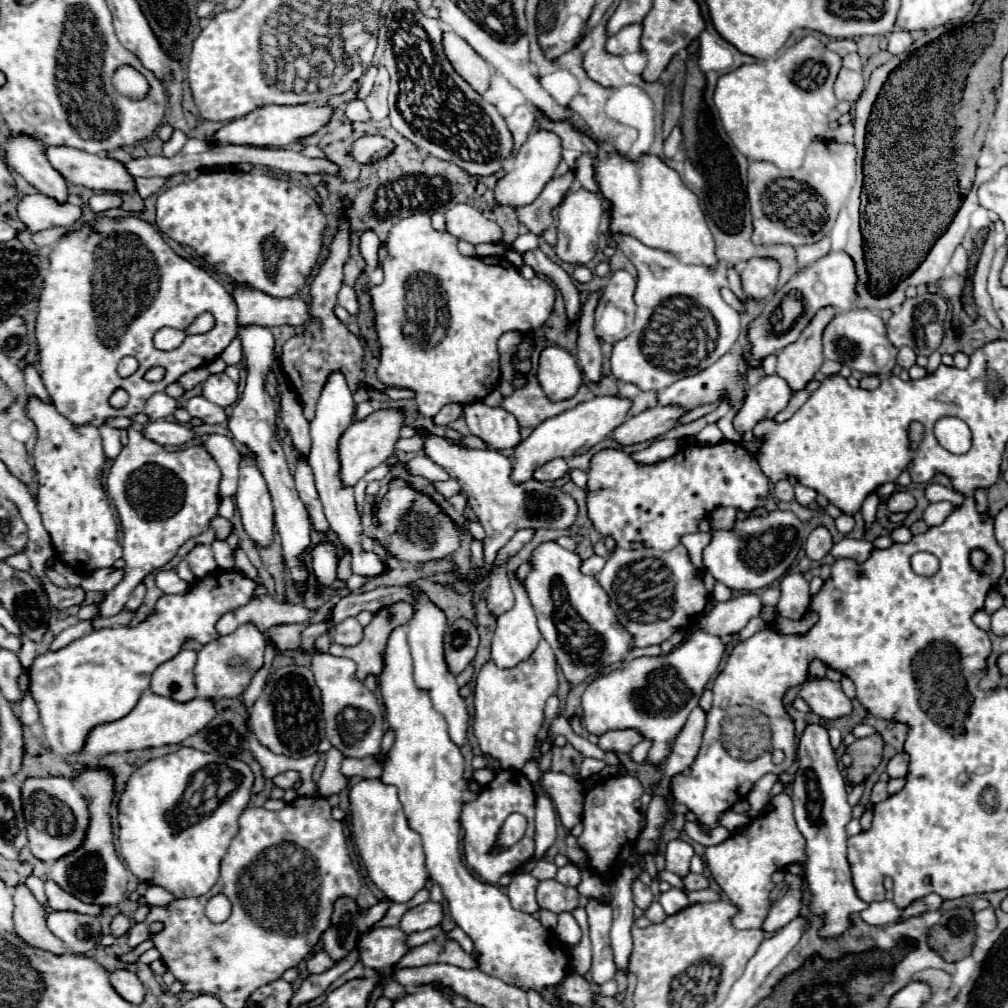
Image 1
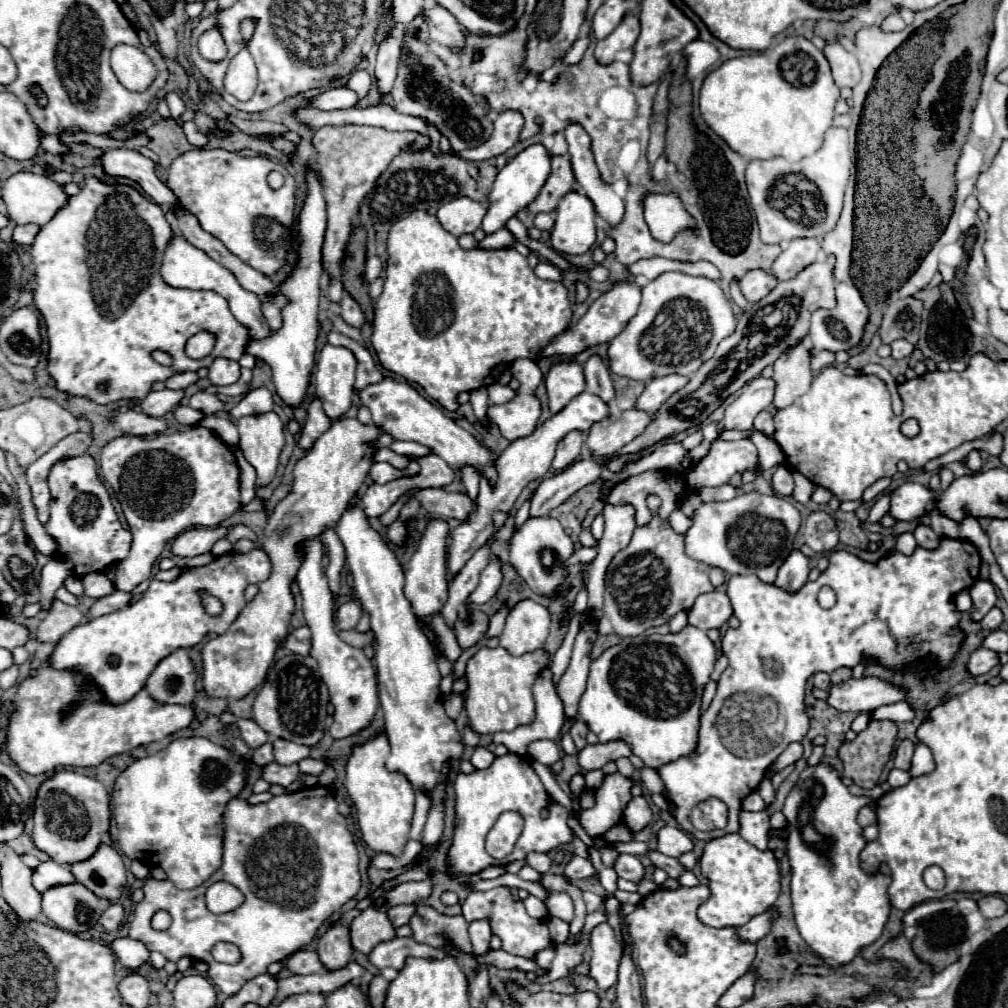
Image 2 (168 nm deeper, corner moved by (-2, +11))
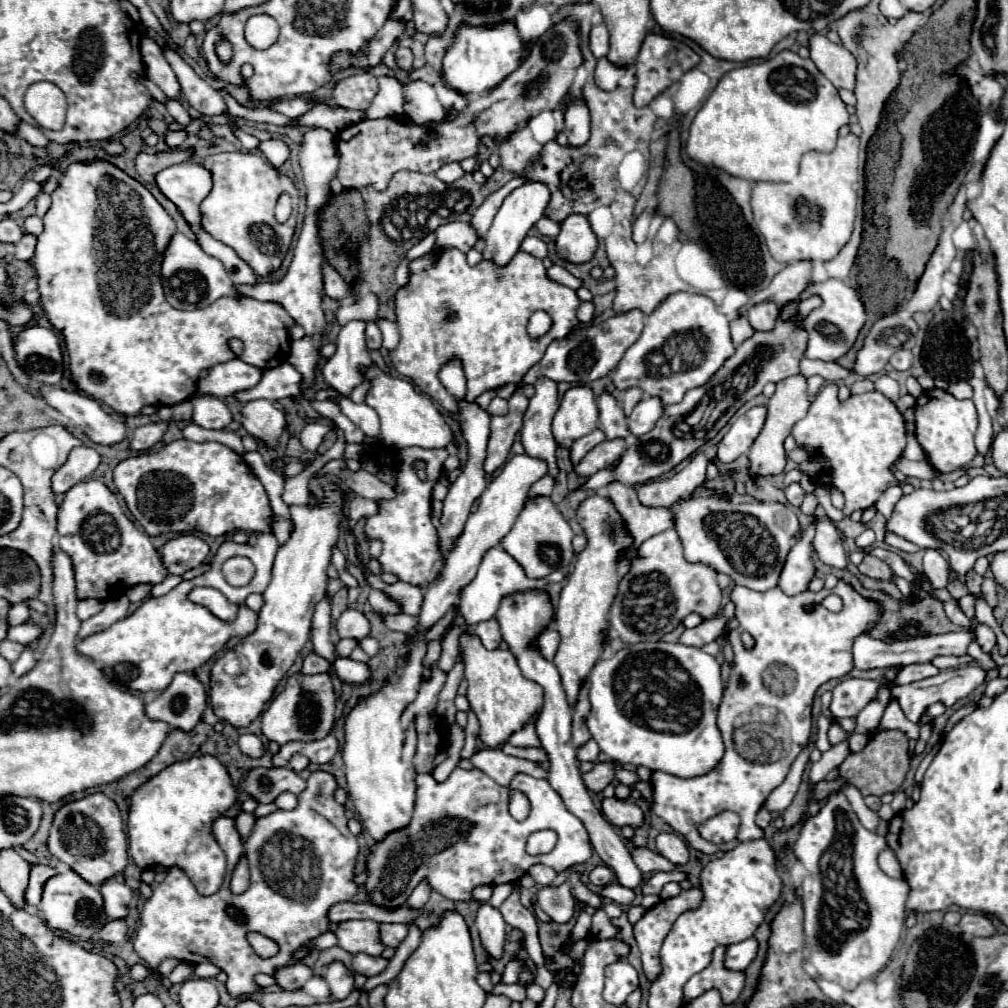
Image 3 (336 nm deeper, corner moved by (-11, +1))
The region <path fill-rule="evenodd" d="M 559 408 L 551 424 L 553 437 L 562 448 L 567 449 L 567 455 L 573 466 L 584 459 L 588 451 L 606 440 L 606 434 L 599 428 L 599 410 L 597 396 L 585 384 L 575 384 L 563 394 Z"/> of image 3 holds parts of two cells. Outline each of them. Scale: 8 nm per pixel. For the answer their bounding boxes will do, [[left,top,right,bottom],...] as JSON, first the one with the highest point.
[[551,384,599,449],[567,428,606,466]]

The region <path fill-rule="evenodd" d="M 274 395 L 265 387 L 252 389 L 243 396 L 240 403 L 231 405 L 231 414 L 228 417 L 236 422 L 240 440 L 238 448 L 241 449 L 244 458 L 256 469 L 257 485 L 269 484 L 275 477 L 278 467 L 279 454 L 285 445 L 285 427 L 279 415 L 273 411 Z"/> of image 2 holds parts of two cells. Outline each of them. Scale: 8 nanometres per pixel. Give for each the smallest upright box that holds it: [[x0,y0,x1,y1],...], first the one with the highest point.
[[230,387,274,421],[235,410,286,486]]

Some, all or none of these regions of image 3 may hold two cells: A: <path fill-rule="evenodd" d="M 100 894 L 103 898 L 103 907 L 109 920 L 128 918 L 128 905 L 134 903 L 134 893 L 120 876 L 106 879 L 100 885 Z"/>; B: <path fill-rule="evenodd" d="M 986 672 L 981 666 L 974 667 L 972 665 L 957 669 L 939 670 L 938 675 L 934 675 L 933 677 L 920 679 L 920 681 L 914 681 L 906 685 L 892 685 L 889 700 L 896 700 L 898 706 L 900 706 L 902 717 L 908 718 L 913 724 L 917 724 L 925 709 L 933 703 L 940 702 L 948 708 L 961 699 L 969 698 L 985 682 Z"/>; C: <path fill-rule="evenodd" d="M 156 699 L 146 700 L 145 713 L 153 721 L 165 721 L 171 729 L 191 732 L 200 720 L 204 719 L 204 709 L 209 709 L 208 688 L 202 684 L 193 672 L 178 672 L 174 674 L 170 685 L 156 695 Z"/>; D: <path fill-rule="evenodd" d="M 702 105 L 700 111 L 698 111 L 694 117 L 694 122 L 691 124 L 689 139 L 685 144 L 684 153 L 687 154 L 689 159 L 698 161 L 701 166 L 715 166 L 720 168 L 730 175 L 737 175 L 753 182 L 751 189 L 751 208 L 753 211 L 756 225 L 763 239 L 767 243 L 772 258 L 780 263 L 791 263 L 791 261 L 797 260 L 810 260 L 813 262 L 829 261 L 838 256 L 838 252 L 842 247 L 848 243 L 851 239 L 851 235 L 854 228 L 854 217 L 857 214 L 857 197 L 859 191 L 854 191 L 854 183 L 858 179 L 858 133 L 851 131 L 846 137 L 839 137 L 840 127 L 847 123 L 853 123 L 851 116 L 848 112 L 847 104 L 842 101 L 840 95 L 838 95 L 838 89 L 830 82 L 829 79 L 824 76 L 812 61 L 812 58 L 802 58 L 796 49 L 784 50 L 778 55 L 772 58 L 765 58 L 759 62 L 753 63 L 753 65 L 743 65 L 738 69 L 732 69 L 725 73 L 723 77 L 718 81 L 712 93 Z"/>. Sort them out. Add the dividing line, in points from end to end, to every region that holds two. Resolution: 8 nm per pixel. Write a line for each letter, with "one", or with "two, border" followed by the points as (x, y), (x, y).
A: one
B: one
C: one
D: two, border (839, 137), (830, 152), (807, 152), (800, 159), (799, 171), (791, 179), (753, 182)

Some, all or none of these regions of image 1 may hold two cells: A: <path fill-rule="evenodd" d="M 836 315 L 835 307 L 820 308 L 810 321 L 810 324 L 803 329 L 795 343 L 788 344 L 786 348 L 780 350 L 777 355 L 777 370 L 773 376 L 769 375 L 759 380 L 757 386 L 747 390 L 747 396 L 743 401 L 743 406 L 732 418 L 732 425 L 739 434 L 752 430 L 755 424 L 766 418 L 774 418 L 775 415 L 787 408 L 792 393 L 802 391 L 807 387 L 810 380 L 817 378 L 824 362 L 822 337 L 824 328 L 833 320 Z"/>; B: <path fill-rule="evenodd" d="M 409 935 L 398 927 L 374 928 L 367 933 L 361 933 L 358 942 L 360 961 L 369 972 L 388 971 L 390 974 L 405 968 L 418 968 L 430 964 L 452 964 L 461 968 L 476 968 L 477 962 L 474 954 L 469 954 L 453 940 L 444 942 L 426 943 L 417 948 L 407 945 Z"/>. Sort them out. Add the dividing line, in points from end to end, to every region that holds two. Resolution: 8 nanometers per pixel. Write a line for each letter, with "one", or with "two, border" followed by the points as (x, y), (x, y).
A: two, border (776, 372), (788, 384), (792, 392)
B: two, border (411, 950), (399, 960), (389, 971)

